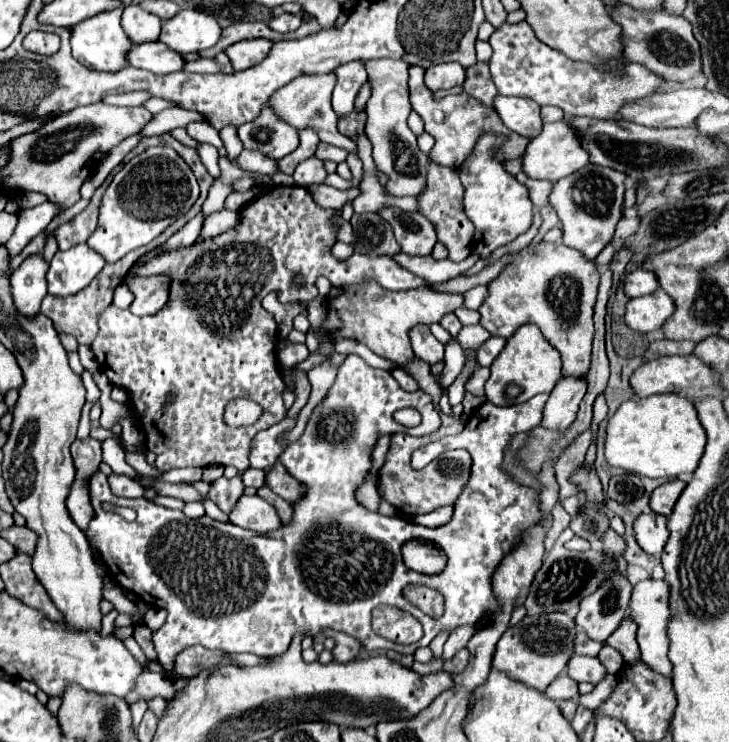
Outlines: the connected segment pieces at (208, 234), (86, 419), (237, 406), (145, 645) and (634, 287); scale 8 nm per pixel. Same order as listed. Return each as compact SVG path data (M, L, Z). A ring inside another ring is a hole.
M224 208L222 212L210 214L202 224L202 232L200 232L198 240L210 240L212 236L220 236L220 232L234 228L238 222L240 222L240 210L232 212L232 210Z
M86 402L82 408L81 418L79 422L77 437L79 439L84 439L89 436L91 430L91 420L90 420L90 410L94 406L92 402Z
M236 398L226 406L226 422L230 426L244 426L256 422L260 416L260 406L256 402Z
M136 624L134 626L134 638L140 644L142 652L146 654L148 660L156 660L156 650L152 644L152 630L146 624Z
M636 268L634 272L630 272L624 278L624 292L628 298L636 298L636 296L644 296L644 294L652 294L658 288L658 280L656 274L644 268Z

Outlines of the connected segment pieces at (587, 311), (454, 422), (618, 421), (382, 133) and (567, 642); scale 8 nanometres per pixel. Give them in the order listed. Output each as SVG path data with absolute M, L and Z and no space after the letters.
M538 242L522 248L520 252L512 252L512 262L502 268L498 278L488 284L488 298L480 306L482 320L480 324L492 336L510 338L522 324L534 322L544 332L546 340L560 352L562 356L562 374L564 376L586 376L590 366L590 350L592 350L592 336L594 336L594 322L592 322L592 306L598 294L598 270L594 262L580 258L580 252L570 250L568 246L560 248L552 242Z
M440 412L440 418L442 418L442 424L436 432L428 434L428 436L406 436L406 434L394 434L392 436L392 446L390 446L390 452L386 456L386 464L382 466L380 470L380 484L384 488L384 498L404 516L412 518L412 516L418 516L418 514L428 514L440 506L450 506L456 502L456 498L460 496L462 488L466 486L466 482L470 480L470 468L468 466L459 466L461 473L457 476L447 476L440 472L440 468L422 468L422 470L414 470L410 466L410 456L416 448L420 448L422 444L428 444L428 442L434 442L434 440L440 440L442 436L448 436L448 434L456 434L456 432L462 432L462 422L458 418L452 418L452 416L446 416L444 412Z
M658 394L648 398L630 398L626 400L616 414L610 418L606 428L606 460L610 466L624 468L628 472L650 476L650 478L676 478L684 472L694 472L706 446L706 430L698 420L696 406L690 398L676 394Z
M362 60L368 82L370 82L370 100L366 102L366 136L372 142L372 156L376 162L376 168L384 172L390 180L386 184L386 190L392 196L418 196L424 192L426 186L426 168L428 168L428 156L420 152L416 144L416 136L406 124L408 114L412 112L408 102L408 64L404 60Z
M552 612L544 616L524 616L524 620L520 620L516 626L508 628L500 636L494 656L492 656L492 664L496 670L504 672L506 676L530 688L544 690L560 672L566 670L566 664L572 652L586 654L586 656L598 656L600 648L602 648L602 642L590 640L582 630L578 630L576 634L576 624L568 614Z

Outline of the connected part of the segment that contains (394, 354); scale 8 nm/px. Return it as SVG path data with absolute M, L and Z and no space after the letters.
M376 280L342 286L340 294L328 302L328 314L324 318L326 340L318 344L318 352L330 356L334 352L336 338L354 338L366 344L374 354L394 362L396 366L406 366L408 362L416 360L408 340L410 328L416 324L440 322L442 316L454 312L462 304L464 304L464 294L436 292L430 286L420 286L402 292L384 290Z

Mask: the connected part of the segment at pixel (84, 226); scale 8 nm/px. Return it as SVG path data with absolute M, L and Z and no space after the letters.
M98 188L90 200L90 204L78 214L74 216L70 222L62 224L58 230L56 230L56 240L58 240L58 246L60 250L68 250L80 242L86 242L88 236L96 230L96 224L98 224L98 204L102 200L102 192L104 188Z

